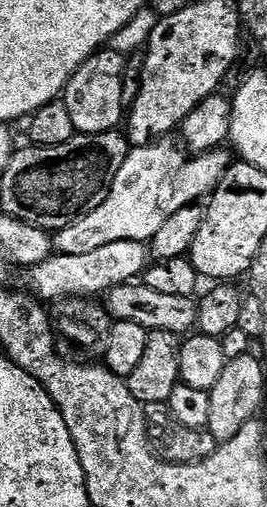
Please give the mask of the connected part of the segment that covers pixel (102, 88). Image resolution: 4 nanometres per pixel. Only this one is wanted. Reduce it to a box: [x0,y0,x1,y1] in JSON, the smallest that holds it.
[63,50,127,136]

